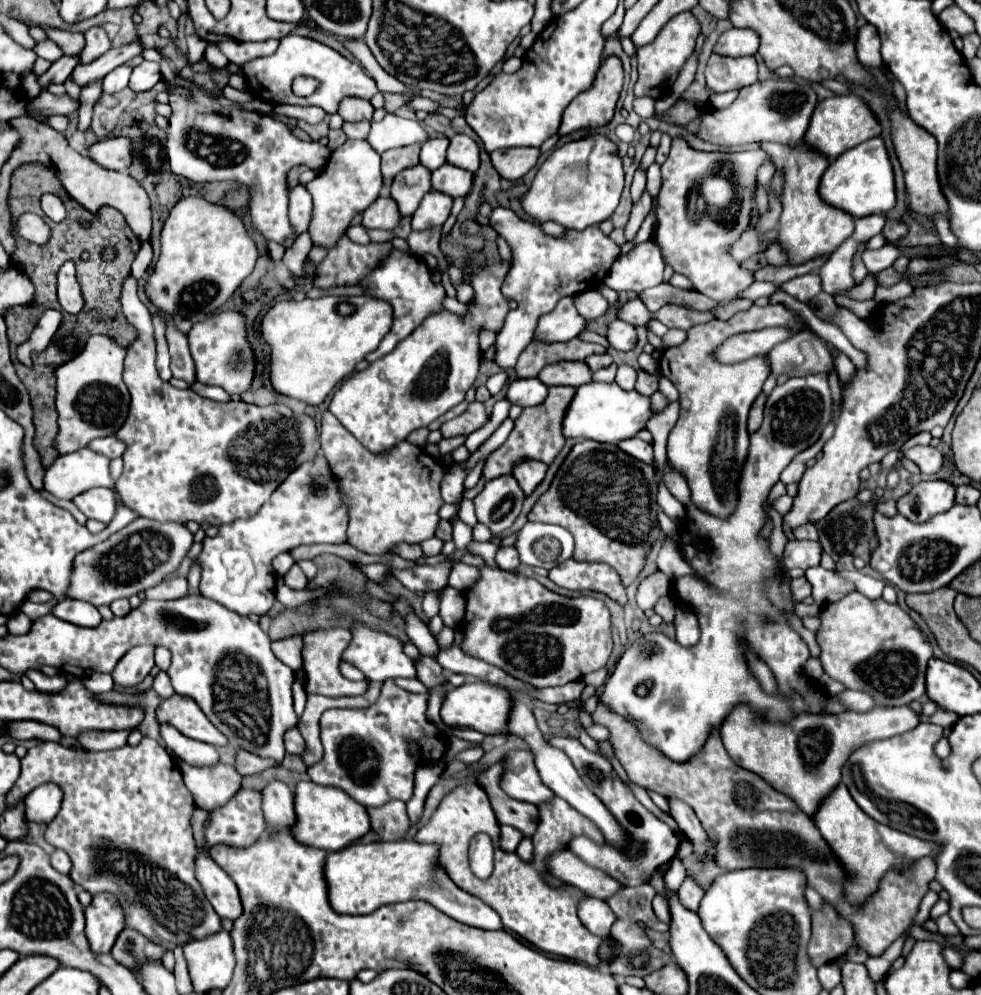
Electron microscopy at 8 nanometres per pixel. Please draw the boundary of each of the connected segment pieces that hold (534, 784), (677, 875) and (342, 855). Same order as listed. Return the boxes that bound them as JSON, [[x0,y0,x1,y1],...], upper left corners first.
[[500,750,554,804],[664,858,684,892],[326,840,502,930]]

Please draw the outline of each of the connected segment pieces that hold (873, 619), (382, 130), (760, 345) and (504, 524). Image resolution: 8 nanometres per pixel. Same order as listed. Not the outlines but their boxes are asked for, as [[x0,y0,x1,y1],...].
[[816,592,932,706],[366,114,428,154],[718,328,792,362],[474,476,524,534]]

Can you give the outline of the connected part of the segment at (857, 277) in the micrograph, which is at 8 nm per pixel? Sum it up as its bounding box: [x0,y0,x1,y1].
[852,246,868,284]

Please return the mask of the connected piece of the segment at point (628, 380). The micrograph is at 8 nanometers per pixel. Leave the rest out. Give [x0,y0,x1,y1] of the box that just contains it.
[616,366,636,390]

